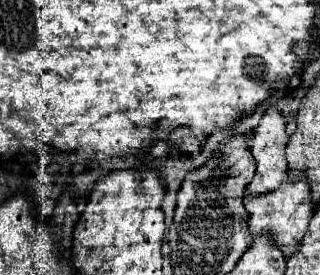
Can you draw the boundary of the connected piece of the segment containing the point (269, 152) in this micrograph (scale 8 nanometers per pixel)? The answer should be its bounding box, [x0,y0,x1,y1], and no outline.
[248,107,290,193]

